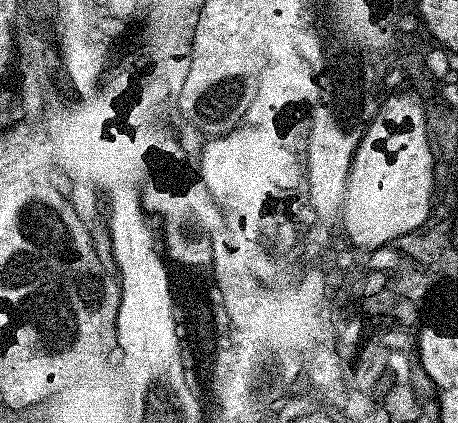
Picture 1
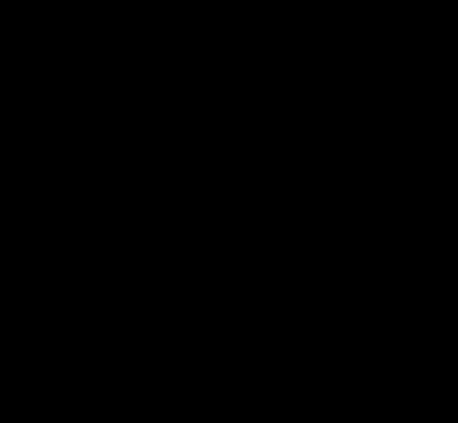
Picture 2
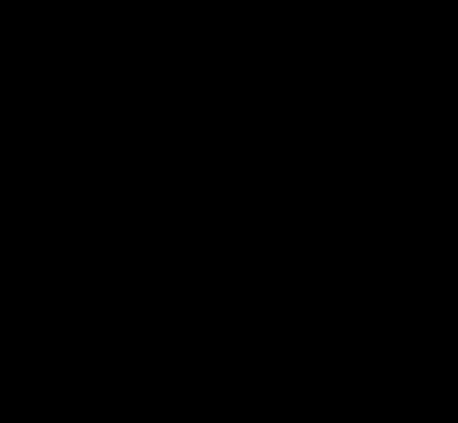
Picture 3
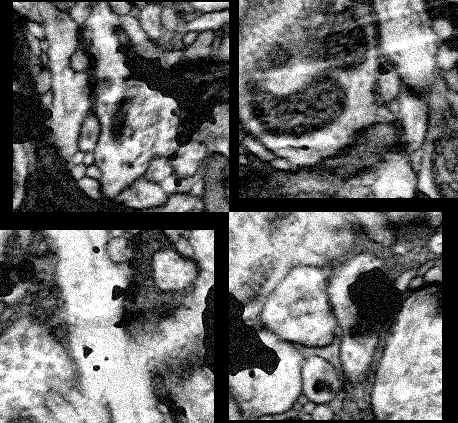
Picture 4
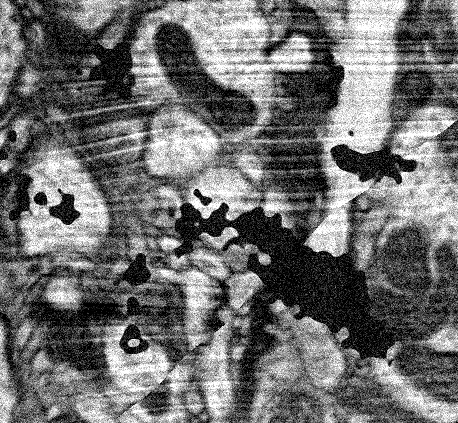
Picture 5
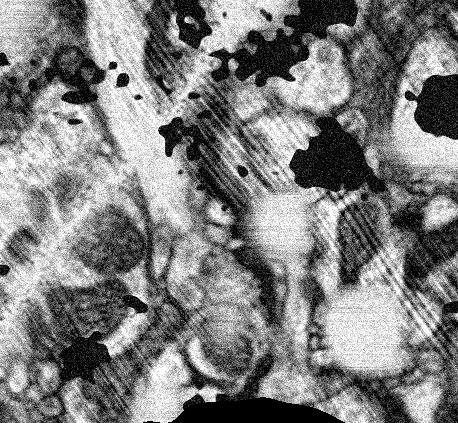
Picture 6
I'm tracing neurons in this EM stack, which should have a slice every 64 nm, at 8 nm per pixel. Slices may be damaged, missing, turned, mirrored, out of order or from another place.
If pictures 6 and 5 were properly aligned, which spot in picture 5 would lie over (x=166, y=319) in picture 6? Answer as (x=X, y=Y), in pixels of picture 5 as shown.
(x=356, y=392)

